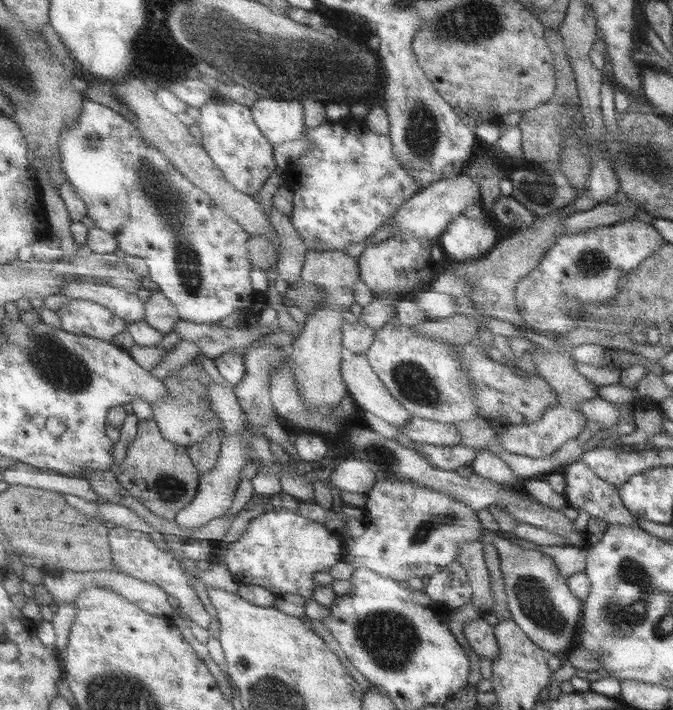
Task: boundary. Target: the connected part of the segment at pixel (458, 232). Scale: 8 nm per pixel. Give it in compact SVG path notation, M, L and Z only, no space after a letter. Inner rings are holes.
M463 214L450 224L441 243L450 261L478 261L494 249L500 238L490 221L480 222Z

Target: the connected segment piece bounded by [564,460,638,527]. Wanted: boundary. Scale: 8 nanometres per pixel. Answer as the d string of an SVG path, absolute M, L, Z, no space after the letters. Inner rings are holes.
M585 462L568 463L564 476L567 482L565 498L570 507L582 509L610 525L638 527L637 516L628 511L620 499L619 487L600 478Z

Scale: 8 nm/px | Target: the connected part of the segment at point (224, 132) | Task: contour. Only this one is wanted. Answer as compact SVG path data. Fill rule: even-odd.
M214 98L200 111L202 120L196 120L196 124L204 134L203 145L238 190L258 196L264 190L268 178L276 172L278 162L274 154L275 145L258 126L253 107L238 101L222 102Z

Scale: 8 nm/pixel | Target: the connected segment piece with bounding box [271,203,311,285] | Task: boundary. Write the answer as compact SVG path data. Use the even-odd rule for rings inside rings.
M275 203L272 206L271 218L284 241L284 254L280 257L278 271L289 285L298 285L304 280L303 275L311 248L294 227L293 218L284 214Z

